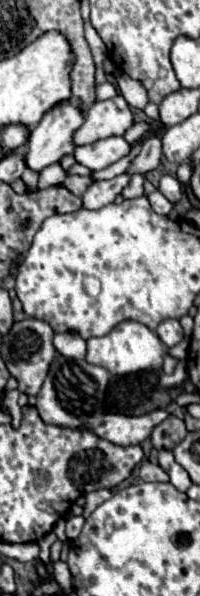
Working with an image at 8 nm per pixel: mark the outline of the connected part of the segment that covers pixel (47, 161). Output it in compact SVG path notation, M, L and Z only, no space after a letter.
M66 100L44 114L40 124L30 132L26 166L40 174L46 166L58 164L74 152L74 132L82 126L84 116L76 102Z

